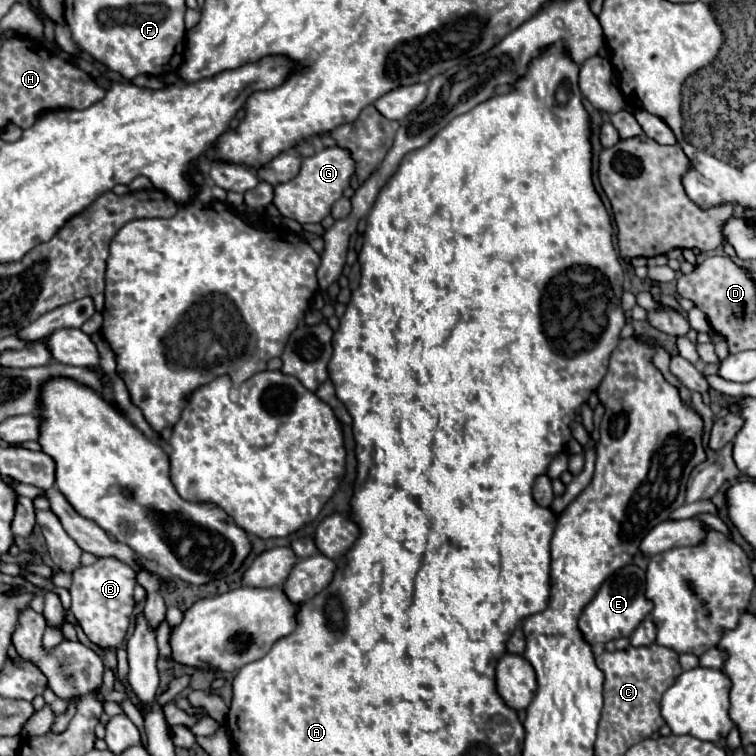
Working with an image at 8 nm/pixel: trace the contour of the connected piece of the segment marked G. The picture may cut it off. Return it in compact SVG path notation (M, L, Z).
M330 146L318 150L316 154L302 160L300 174L294 180L274 188L274 204L282 216L294 218L300 224L320 222L324 216L330 214L332 204L338 198L342 198L342 192L350 186L352 174L354 174L354 160L346 148Z

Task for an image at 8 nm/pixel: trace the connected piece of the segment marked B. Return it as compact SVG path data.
M98 558L92 566L80 566L72 574L72 614L80 622L86 636L102 648L118 648L130 628L130 618L134 612L134 586L136 572L116 558Z

